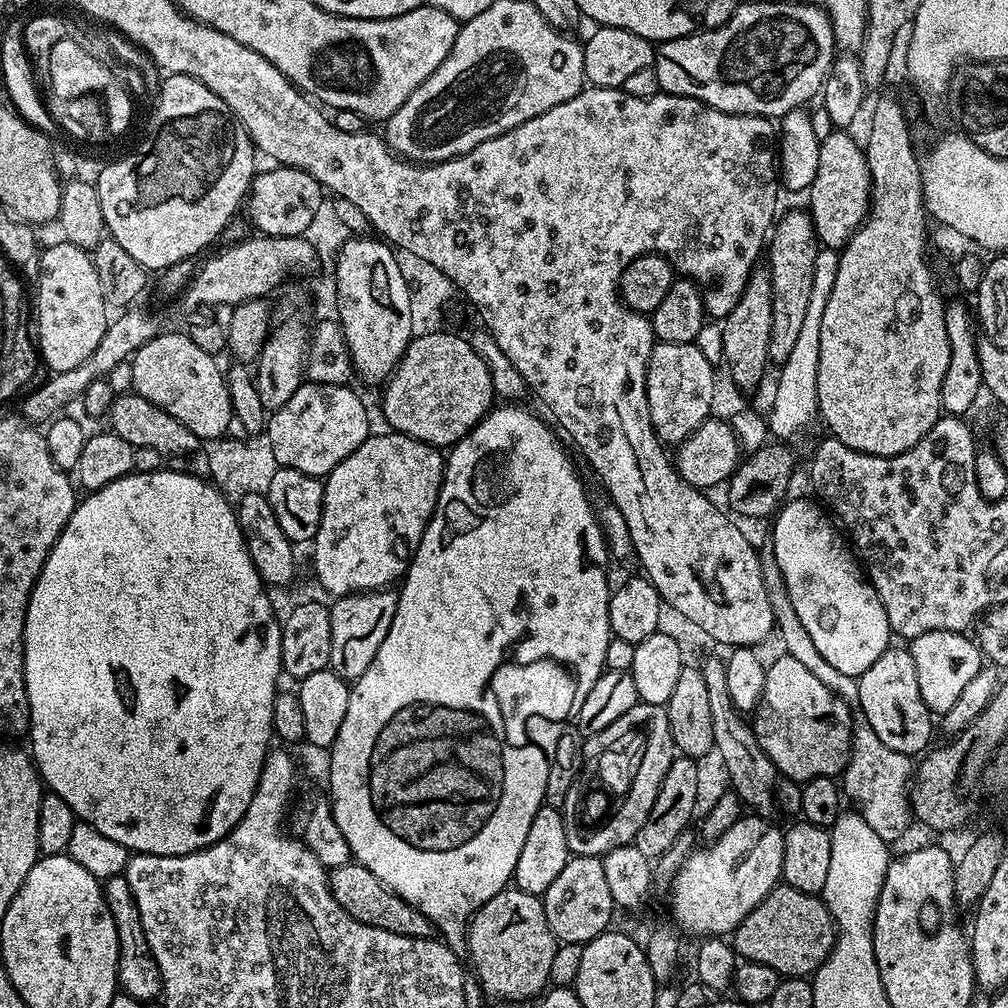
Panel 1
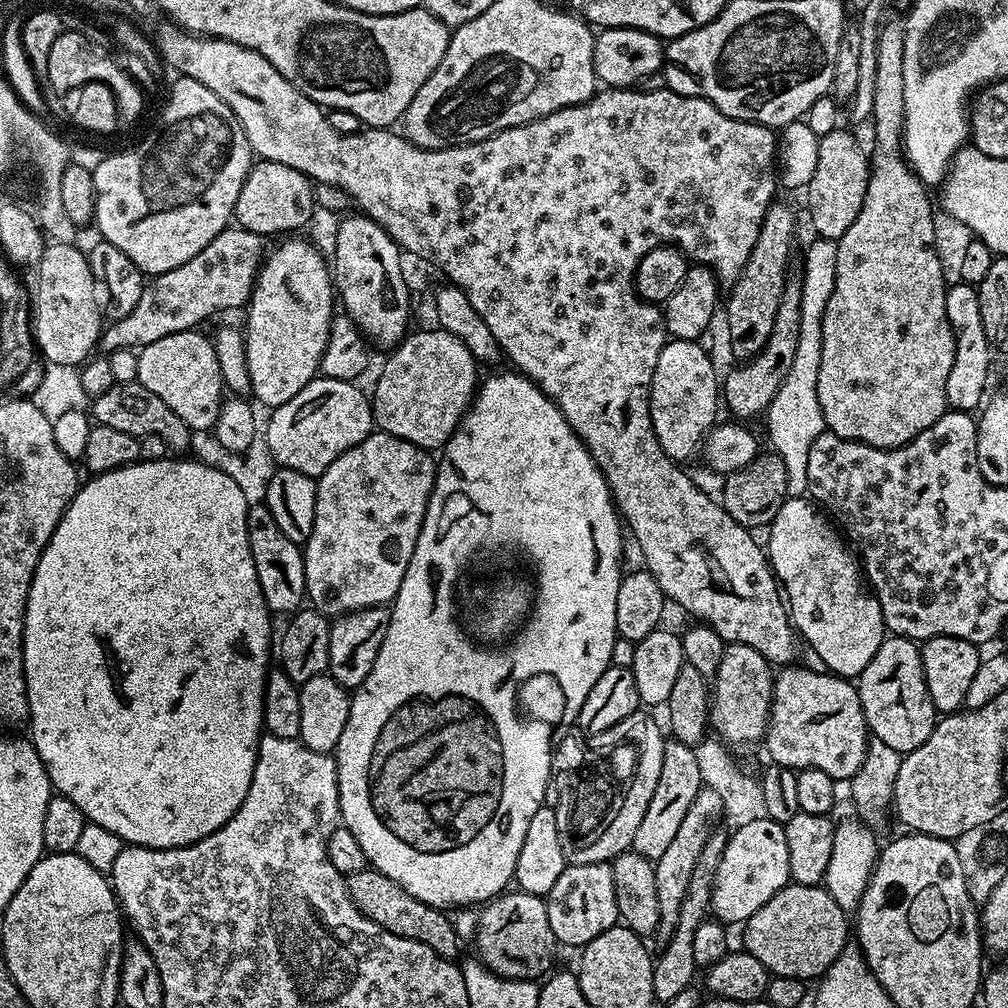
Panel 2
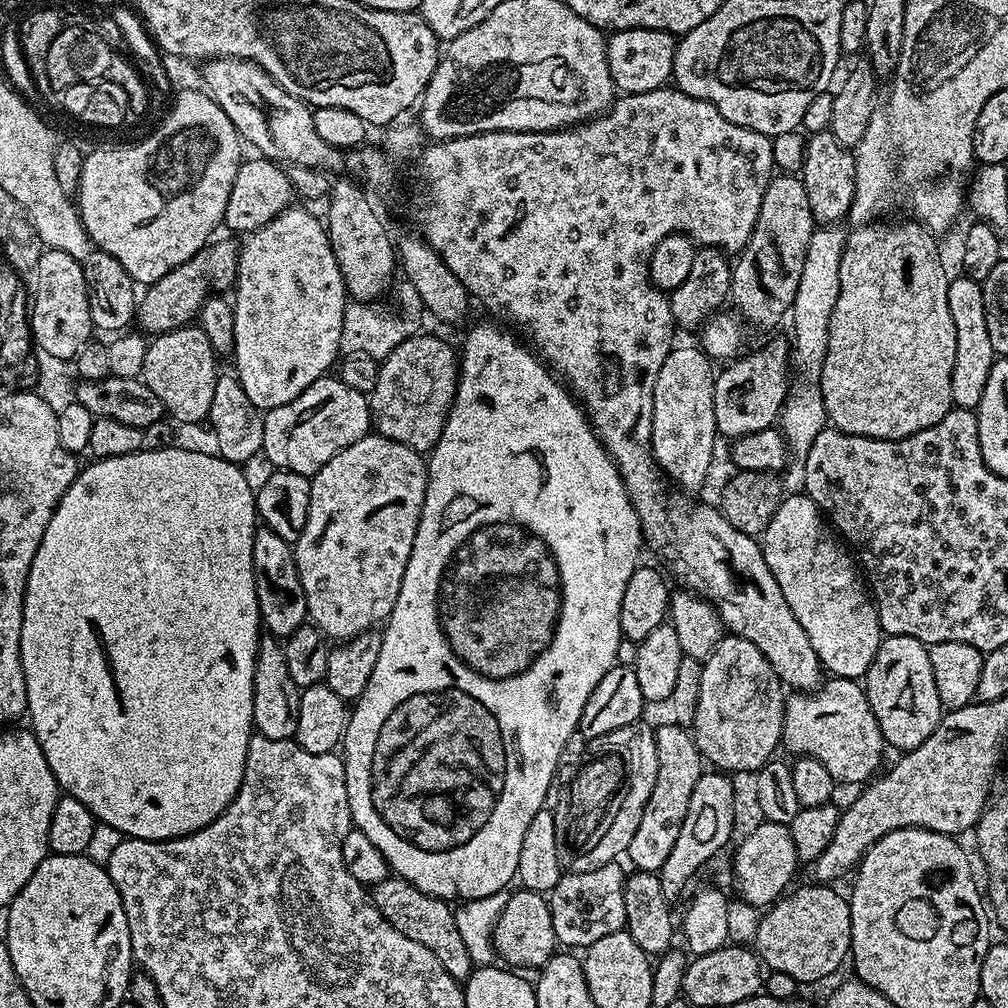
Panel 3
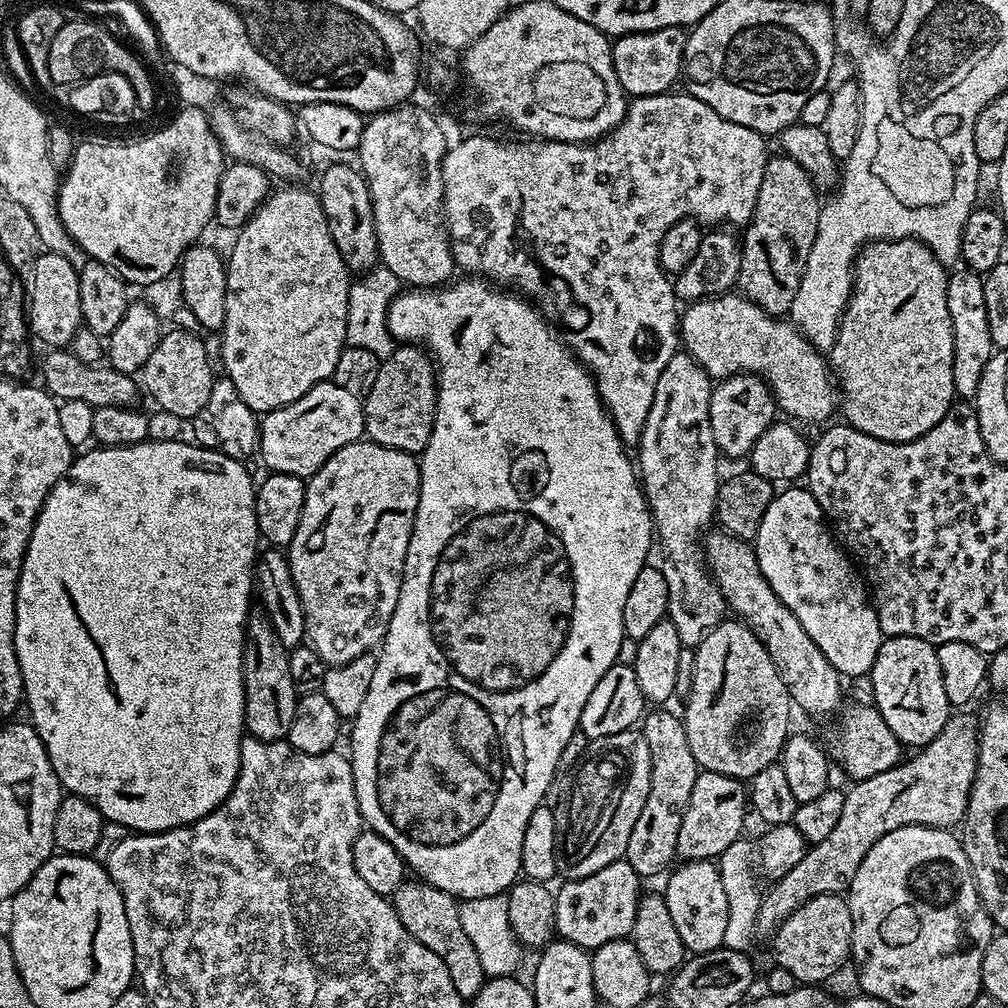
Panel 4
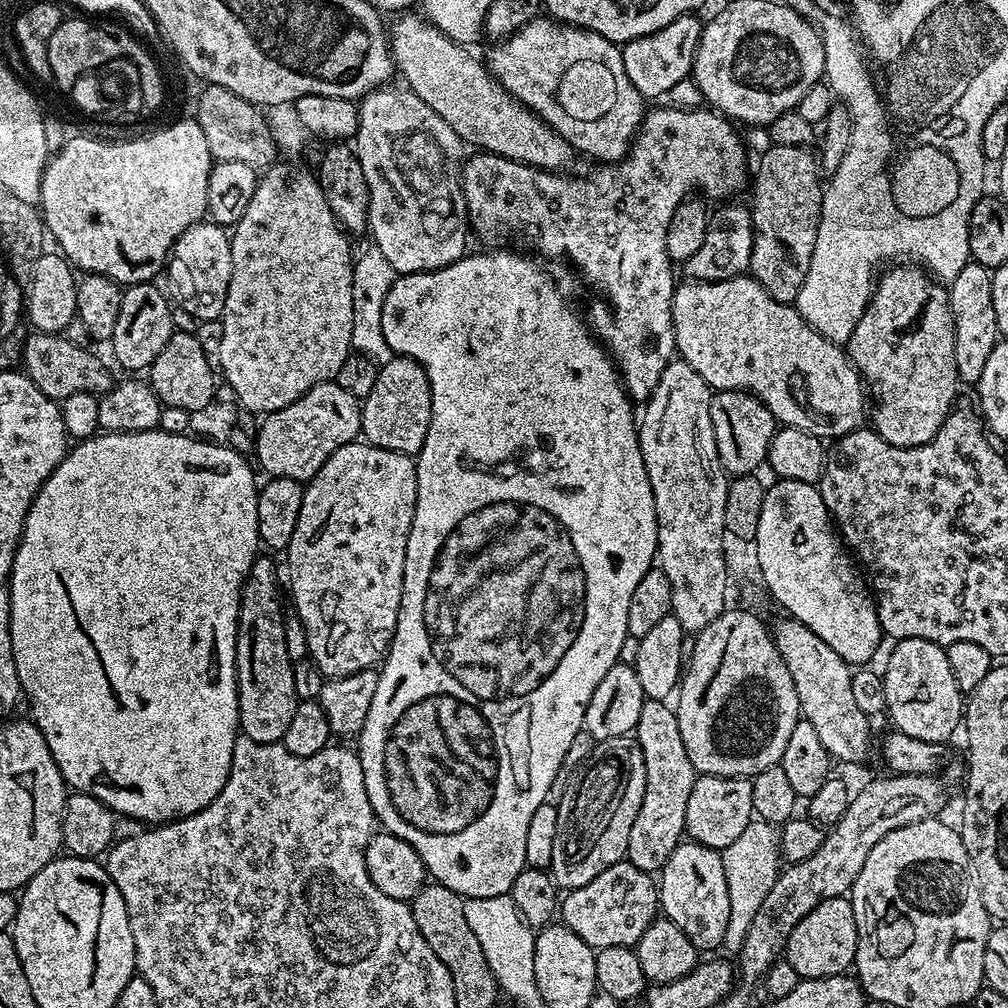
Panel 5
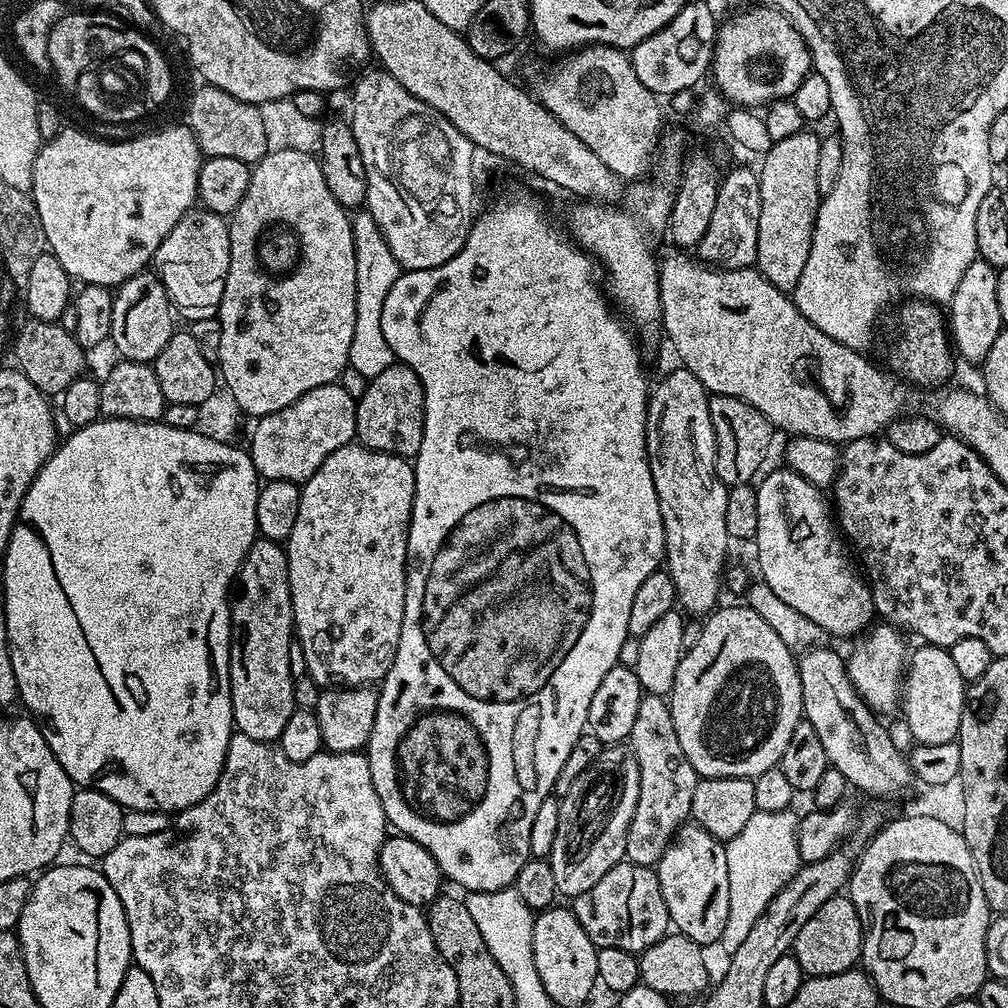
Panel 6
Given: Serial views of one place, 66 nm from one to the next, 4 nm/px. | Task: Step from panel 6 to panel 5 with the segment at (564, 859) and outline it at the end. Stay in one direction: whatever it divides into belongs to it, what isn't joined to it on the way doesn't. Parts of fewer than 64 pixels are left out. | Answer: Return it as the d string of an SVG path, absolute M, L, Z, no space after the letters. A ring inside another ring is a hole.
M635 735L615 736L605 740L597 740L594 744L595 759L613 760L622 758L626 774L623 775L623 789L616 804L606 809L605 825L601 825L596 835L596 842L591 843L581 855L562 857L559 854L552 859L550 875L556 882L557 889L571 890L578 886L586 886L586 882L594 882L602 870L614 866L628 854L630 830L634 827L634 818L638 818L638 810L642 806L642 794L646 794L646 766L642 762L642 746L636 741Z

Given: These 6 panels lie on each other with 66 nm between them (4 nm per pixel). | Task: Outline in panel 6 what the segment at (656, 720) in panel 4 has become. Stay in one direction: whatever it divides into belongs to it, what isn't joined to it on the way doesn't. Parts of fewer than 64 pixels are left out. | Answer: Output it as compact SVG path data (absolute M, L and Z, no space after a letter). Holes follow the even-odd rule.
M641 695L630 747L638 762L638 806L634 806L634 818L630 818L630 830L626 830L624 854L627 863L651 868L660 863L673 834L691 817L698 777L682 754L665 697Z

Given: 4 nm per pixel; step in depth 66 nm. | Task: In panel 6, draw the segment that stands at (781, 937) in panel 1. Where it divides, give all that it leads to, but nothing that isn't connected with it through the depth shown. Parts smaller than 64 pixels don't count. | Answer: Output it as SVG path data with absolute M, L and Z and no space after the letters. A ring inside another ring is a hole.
M837 894L818 906L814 918L798 930L798 938L792 944L791 955L802 966L805 977L829 976L853 971L861 963L860 951L864 945L864 927L858 918L858 910L847 895Z

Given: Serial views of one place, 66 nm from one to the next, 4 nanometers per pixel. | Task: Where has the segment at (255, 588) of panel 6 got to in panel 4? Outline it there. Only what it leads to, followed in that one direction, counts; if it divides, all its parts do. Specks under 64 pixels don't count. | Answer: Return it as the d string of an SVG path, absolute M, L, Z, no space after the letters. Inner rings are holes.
M253 611L248 617L248 625L244 627L244 726L249 736L259 740L284 740L288 735L298 699L294 678L290 678L289 651L282 646L278 634L274 634L274 626L270 626L263 611Z

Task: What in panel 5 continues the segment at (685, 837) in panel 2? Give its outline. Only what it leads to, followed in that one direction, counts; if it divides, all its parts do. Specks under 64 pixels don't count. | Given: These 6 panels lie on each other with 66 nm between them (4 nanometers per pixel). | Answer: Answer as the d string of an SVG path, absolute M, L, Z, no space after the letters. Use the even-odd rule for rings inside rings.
M697 775L694 782L694 790L690 790L690 802L686 802L686 822L684 830L687 839L694 844L701 844L707 848L723 850L746 830L746 826L751 824L754 819L751 802L751 779L743 776L705 776Z

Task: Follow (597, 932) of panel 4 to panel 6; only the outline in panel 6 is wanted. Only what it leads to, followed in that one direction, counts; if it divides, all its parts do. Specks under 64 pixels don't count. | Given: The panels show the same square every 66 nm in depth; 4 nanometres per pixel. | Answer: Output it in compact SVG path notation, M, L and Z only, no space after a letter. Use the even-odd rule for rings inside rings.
M627 862L618 863L610 870L606 870L606 875L595 886L590 886L586 894L578 894L571 901L570 907L572 913L578 918L582 930L586 930L586 938L590 938L590 942L594 942L597 949L617 948L639 954L670 932L666 902L662 898L655 867L647 868Z

